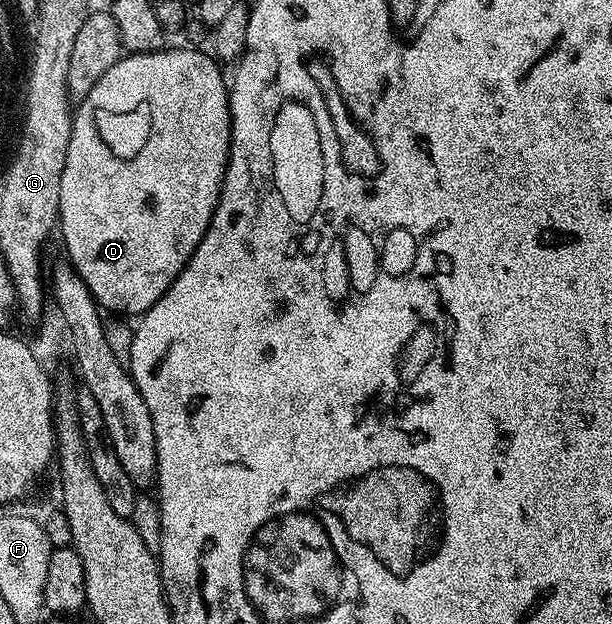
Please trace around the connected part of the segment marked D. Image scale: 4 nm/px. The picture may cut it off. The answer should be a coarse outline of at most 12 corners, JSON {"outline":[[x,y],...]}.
{"outline":[[200,48],[125,53],[74,110],[60,234],[139,316],[204,239],[232,147]]}

